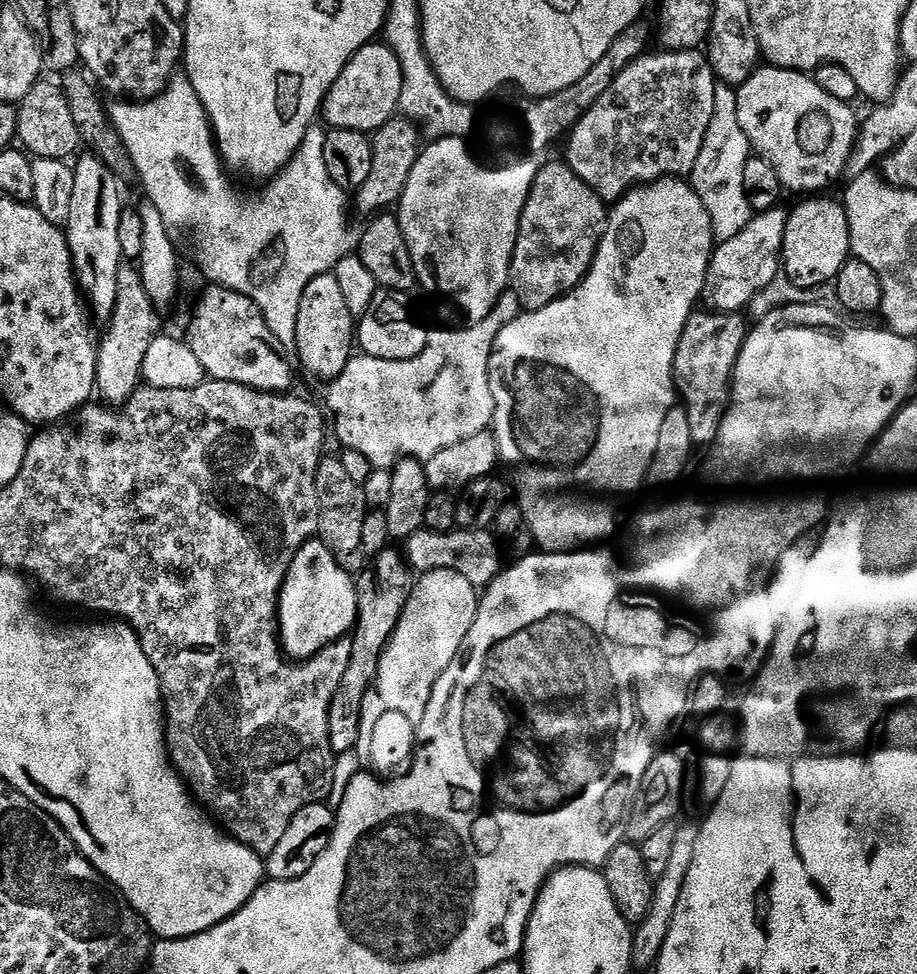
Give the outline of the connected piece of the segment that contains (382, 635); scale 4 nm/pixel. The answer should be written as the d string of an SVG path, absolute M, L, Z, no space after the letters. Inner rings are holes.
M389 546L371 557L364 571L355 577L358 610L356 626L351 633L352 653L350 666L338 682L338 694L330 702L330 746L333 753L351 752L356 748L360 735L360 723L364 713L364 702L376 683L378 666L394 630L404 613L406 602L412 593L414 573L407 562L405 553Z

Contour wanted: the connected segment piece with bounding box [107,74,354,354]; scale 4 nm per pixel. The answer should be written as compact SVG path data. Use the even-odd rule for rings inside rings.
M176 74L169 80L167 86L153 97L152 100L142 100L133 102L127 98L117 99L115 102L107 105L108 117L114 122L114 126L118 130L118 134L122 138L122 142L126 146L126 150L130 154L130 158L136 167L139 187L144 187L144 196L146 200L153 203L158 208L162 218L165 220L169 229L185 228L186 231L192 232L192 244L196 247L196 264L204 271L205 281L220 284L223 288L230 290L238 290L238 294L246 294L246 298L250 298L258 306L258 310L262 310L262 314L266 318L266 326L270 326L270 334L274 334L274 338L280 343L281 349L285 353L292 354L296 350L296 311L300 305L300 295L304 286L313 280L316 276L321 276L323 272L332 272L336 267L338 254L344 254L349 251L348 248L353 247L354 240L348 237L348 208L350 212L350 196L345 189L338 186L338 182L334 182L334 178L330 178L330 174L326 171L326 138L324 137L325 129L320 126L313 126L308 129L308 133L302 138L302 144L298 146L296 153L286 162L283 169L276 173L271 180L263 185L261 192L252 192L249 196L243 196L234 185L228 184L230 179L229 173L226 171L220 155L216 150L216 142L212 135L212 124L208 120L206 110L202 106L202 102L198 98L198 94L194 90L194 86L188 80L187 75Z

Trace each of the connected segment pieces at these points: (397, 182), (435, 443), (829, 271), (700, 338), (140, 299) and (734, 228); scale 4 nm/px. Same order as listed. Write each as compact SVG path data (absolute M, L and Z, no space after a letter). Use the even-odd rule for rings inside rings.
M400 114L393 116L392 120L382 125L377 132L371 133L370 139L374 154L374 162L370 162L370 178L366 178L366 182L362 182L362 186L355 189L354 192L355 211L357 208L364 215L364 218L371 217L377 210L391 209L388 208L391 204L392 207L399 205L402 194L406 190L406 182L410 178L410 170L414 170L414 162L420 157L422 151L421 129L413 121Z
M509 290L502 293L494 306L494 310L490 314L486 314L486 318L482 318L482 322L467 326L444 326L441 332L435 332L435 330L429 331L428 345L424 347L420 356L415 356L409 360L383 360L382 358L374 358L373 356L365 356L363 354L353 355L343 372L332 379L327 387L325 387L328 389L324 392L325 405L323 404L323 407L330 413L330 428L331 431L332 428L336 431L336 436L340 439L339 447L341 449L349 448L350 450L358 450L358 454L363 454L372 464L373 469L391 469L401 457L412 457L415 460L427 462L430 458L434 458L434 454L441 452L443 448L454 446L460 440L470 438L479 432L489 431L492 423L492 415L494 414L494 394L490 394L490 358L494 350L494 342L496 341L497 334L507 324L514 322L514 318L518 318L521 311L518 298Z
M804 198L796 209L788 212L784 231L782 272L794 286L817 288L833 283L844 263L852 256L852 238L848 215L843 203L836 200Z
M697 310L692 313L682 330L682 338L674 354L672 373L676 379L679 403L686 410L686 418L690 418L690 438L693 445L711 445L720 426L720 419L724 417L732 378L736 374L736 363L750 331L750 324L742 317L740 312Z
M132 262L121 263L118 270L118 292L114 312L106 322L108 328L98 340L96 349L96 392L101 401L112 406L123 406L142 384L142 362L150 342L161 331L158 309L146 294L139 267Z
M717 83L714 94L714 118L710 118L710 130L706 130L698 162L694 162L694 170L690 174L692 189L700 195L710 214L712 235L717 241L729 240L734 238L734 234L746 230L754 215L744 185L746 164L754 149L742 130L742 122L738 122L736 94L737 89L733 85Z

